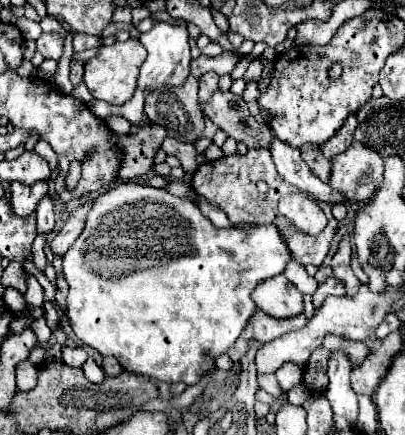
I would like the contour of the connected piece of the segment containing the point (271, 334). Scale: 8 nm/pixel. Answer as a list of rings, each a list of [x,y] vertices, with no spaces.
[[[255,311],[255,315],[251,317],[251,329],[253,329],[253,337],[257,337],[257,341],[261,343],[269,343],[285,333],[291,331],[299,331],[307,325],[307,317],[295,315],[289,319],[275,319],[275,317],[267,317],[263,311]]]

